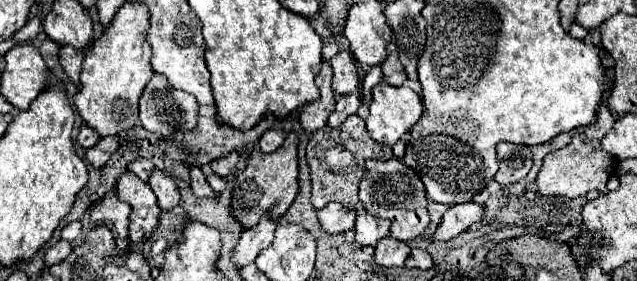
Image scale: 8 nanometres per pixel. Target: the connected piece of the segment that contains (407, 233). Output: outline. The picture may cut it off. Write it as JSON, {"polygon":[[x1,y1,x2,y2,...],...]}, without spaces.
{"polygon":[[391,157,387,161,367,161,365,175,359,187,359,197,371,215,391,219,391,237,399,241,411,241,423,235,429,225,423,183,419,175,413,169,407,169,407,165,403,165,397,157]]}

